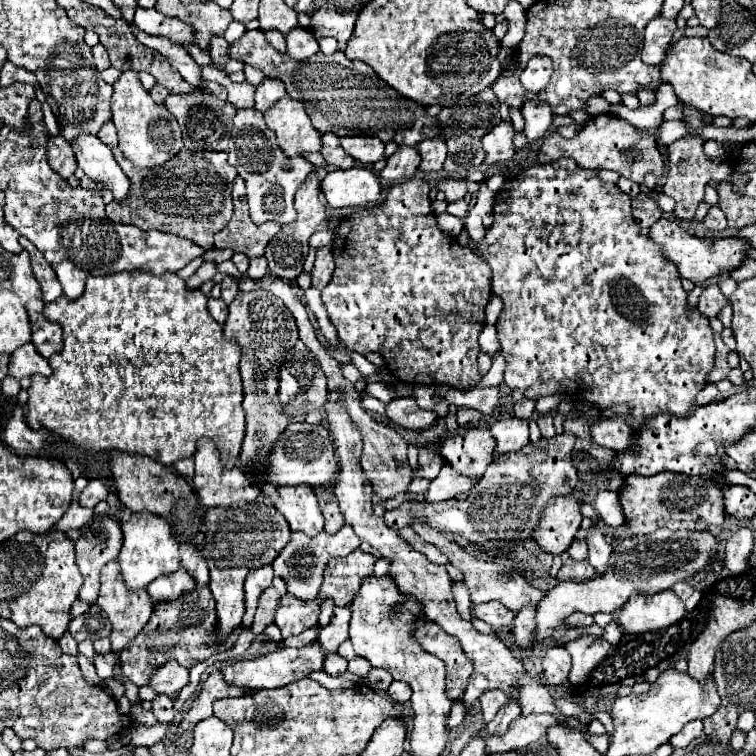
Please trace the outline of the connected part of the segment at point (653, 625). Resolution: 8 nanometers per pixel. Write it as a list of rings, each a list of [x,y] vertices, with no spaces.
[[[666,590],[654,596],[632,596],[622,608],[618,620],[627,634],[654,632],[680,622],[686,615],[682,600]]]

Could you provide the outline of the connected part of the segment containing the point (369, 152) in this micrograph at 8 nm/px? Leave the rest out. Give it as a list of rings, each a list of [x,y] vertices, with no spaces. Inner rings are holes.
[[[352,136],[340,138],[340,146],[360,164],[374,164],[384,160],[384,142],[376,136]]]

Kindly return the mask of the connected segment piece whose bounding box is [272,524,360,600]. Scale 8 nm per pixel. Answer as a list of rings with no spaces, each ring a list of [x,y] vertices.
[[[344,524],[340,532],[336,534],[328,534],[328,532],[320,532],[318,536],[310,538],[304,532],[292,532],[290,542],[286,544],[286,548],[278,554],[278,558],[272,562],[274,574],[280,576],[282,580],[286,580],[288,584],[288,594],[300,598],[300,600],[312,600],[318,594],[318,588],[322,584],[322,572],[324,566],[336,558],[336,556],[348,556],[352,550],[356,550],[360,546],[360,538],[354,534],[354,530]]]

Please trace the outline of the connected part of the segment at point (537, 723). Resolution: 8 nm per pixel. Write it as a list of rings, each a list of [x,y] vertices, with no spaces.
[[[546,714],[518,716],[518,720],[510,724],[510,730],[504,736],[500,738],[486,736],[486,750],[490,754],[508,752],[508,750],[524,750],[532,744],[538,744],[542,738],[546,738],[550,724],[558,724],[558,720]]]

